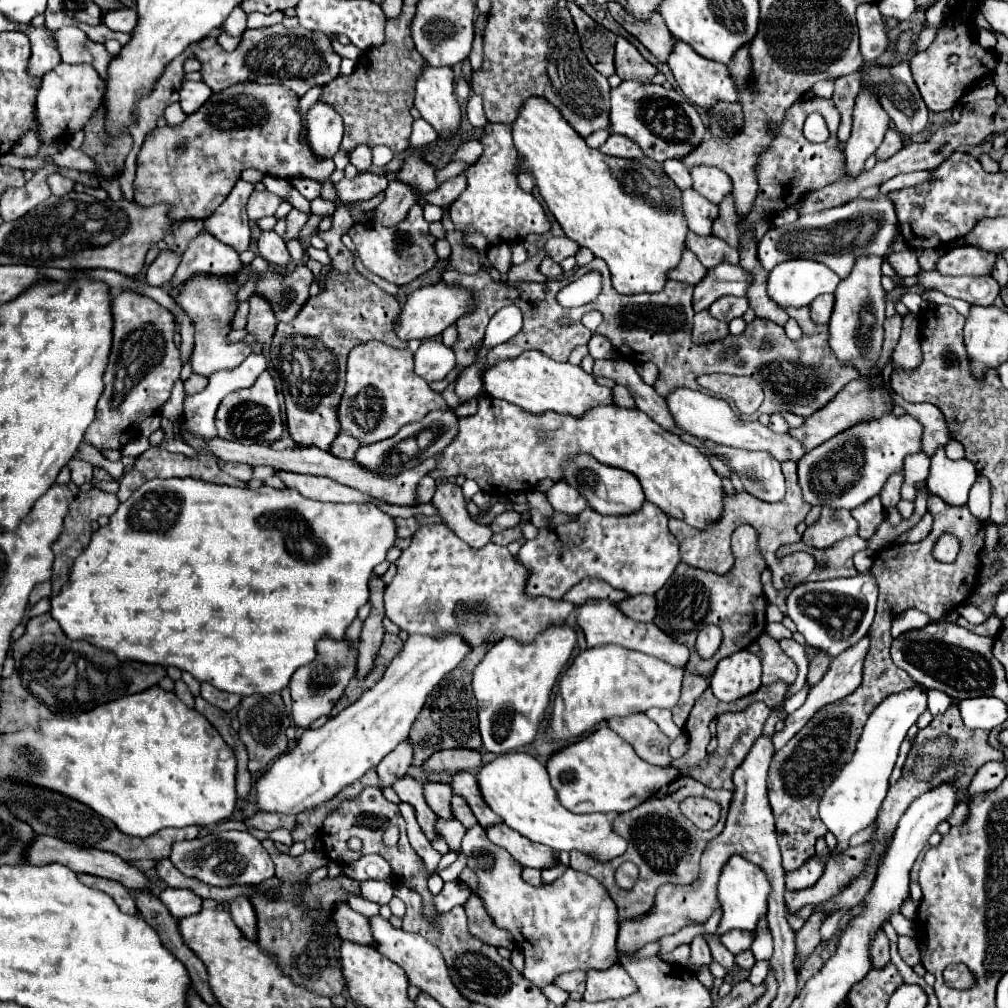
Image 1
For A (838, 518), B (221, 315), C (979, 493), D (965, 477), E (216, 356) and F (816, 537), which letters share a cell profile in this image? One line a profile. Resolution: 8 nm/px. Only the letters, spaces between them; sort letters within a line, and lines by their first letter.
A F
B E
C
D

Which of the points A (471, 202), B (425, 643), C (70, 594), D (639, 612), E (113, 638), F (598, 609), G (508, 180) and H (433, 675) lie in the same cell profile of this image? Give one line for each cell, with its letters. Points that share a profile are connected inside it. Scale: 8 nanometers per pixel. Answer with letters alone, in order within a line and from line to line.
A G
B H
C E
D
F

